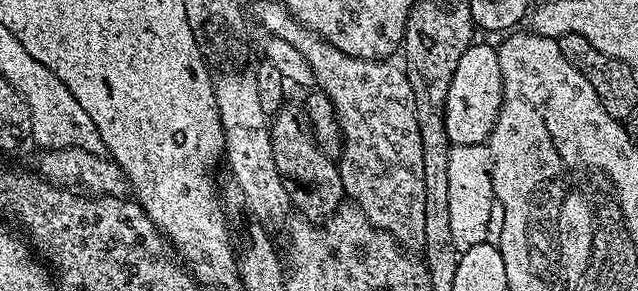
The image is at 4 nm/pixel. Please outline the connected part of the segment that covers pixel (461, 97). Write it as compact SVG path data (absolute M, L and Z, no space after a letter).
M473 42L471 47L462 53L462 61L458 61L458 69L454 69L454 81L450 81L450 93L444 106L444 128L448 134L449 144L478 145L487 140L496 123L496 114L500 111L502 94L502 73L498 65L496 47Z

